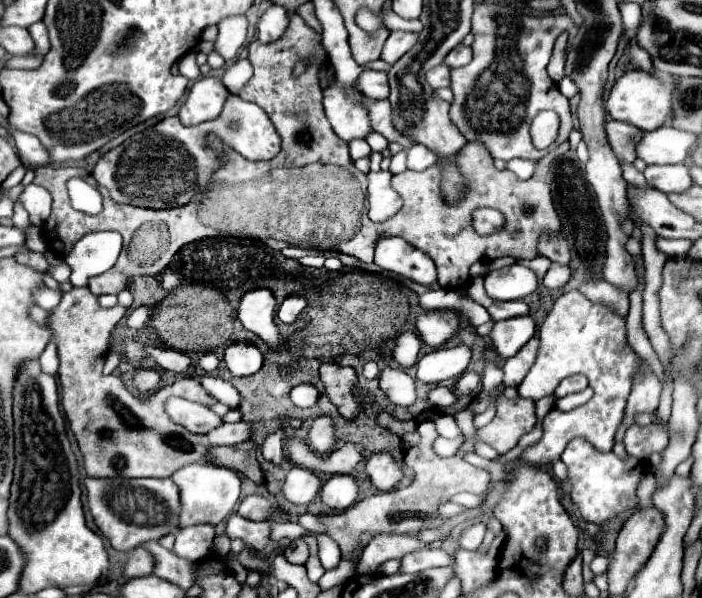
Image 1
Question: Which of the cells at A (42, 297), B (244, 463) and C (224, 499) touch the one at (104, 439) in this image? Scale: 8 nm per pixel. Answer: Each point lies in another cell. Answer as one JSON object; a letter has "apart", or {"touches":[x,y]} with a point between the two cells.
{"A":{"touches":[57,304]},"B":{"touches":[221,445]},"C":{"touches":[181,467]}}

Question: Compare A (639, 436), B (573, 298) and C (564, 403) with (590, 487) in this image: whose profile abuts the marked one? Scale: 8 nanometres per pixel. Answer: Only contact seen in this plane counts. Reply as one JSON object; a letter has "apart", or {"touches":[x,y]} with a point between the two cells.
{"A":{"touches":[638,459]},"B":{"touches":[586,442]},"C":"apart"}

